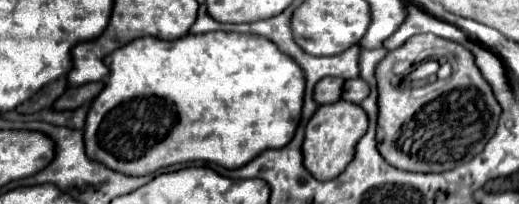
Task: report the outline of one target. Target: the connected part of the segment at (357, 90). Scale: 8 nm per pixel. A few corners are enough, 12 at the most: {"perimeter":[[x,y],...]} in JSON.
{"perimeter":[[361,77],[345,83],[343,99],[361,103],[369,85]]}

